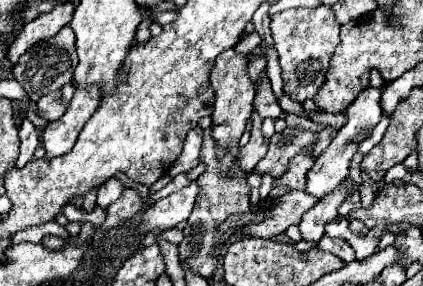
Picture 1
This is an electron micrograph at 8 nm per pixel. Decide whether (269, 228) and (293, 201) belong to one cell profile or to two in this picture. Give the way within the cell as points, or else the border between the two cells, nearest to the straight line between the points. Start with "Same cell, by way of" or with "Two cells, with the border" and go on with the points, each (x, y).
Same cell, by way of (283, 218)

